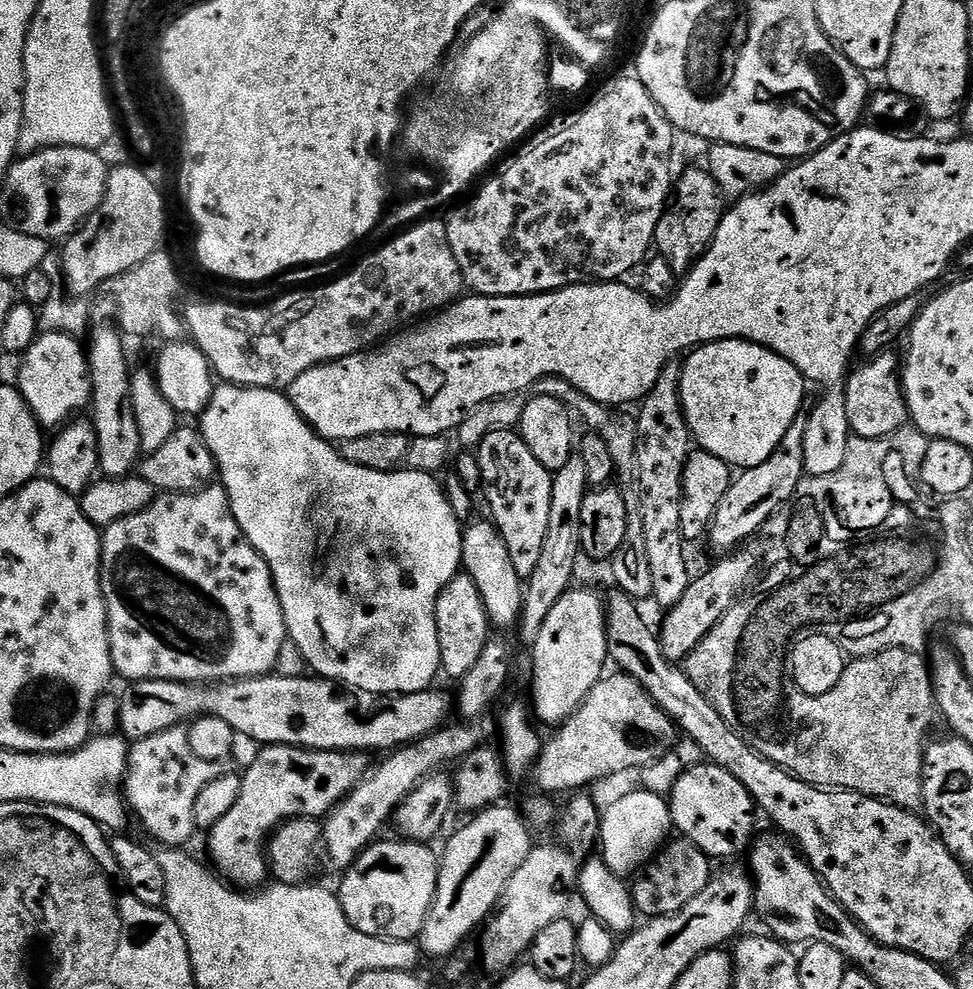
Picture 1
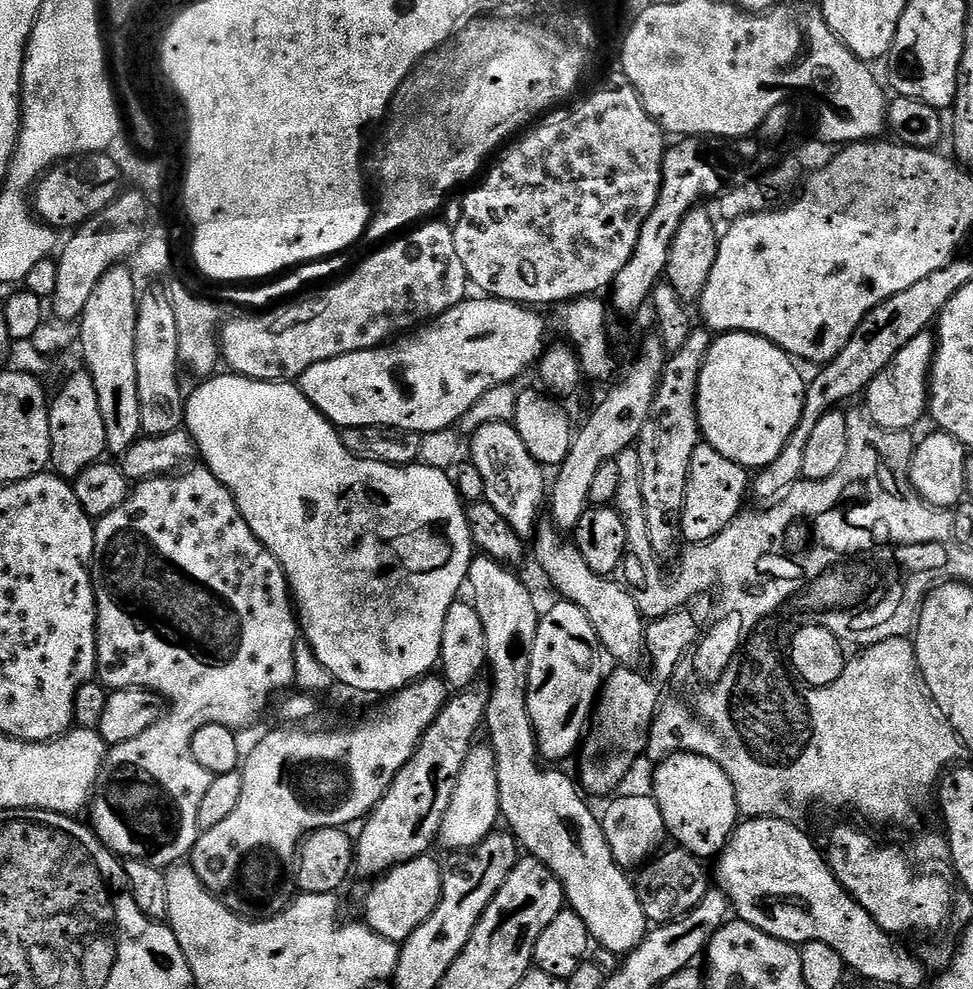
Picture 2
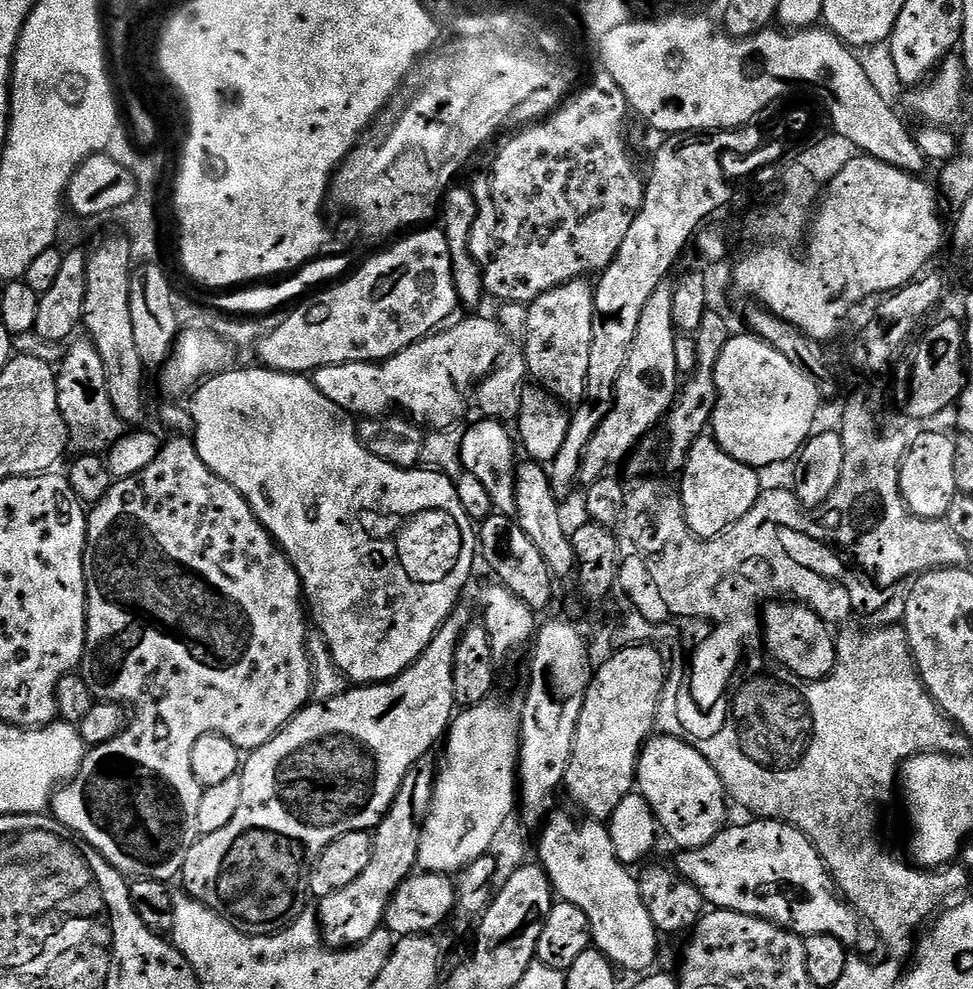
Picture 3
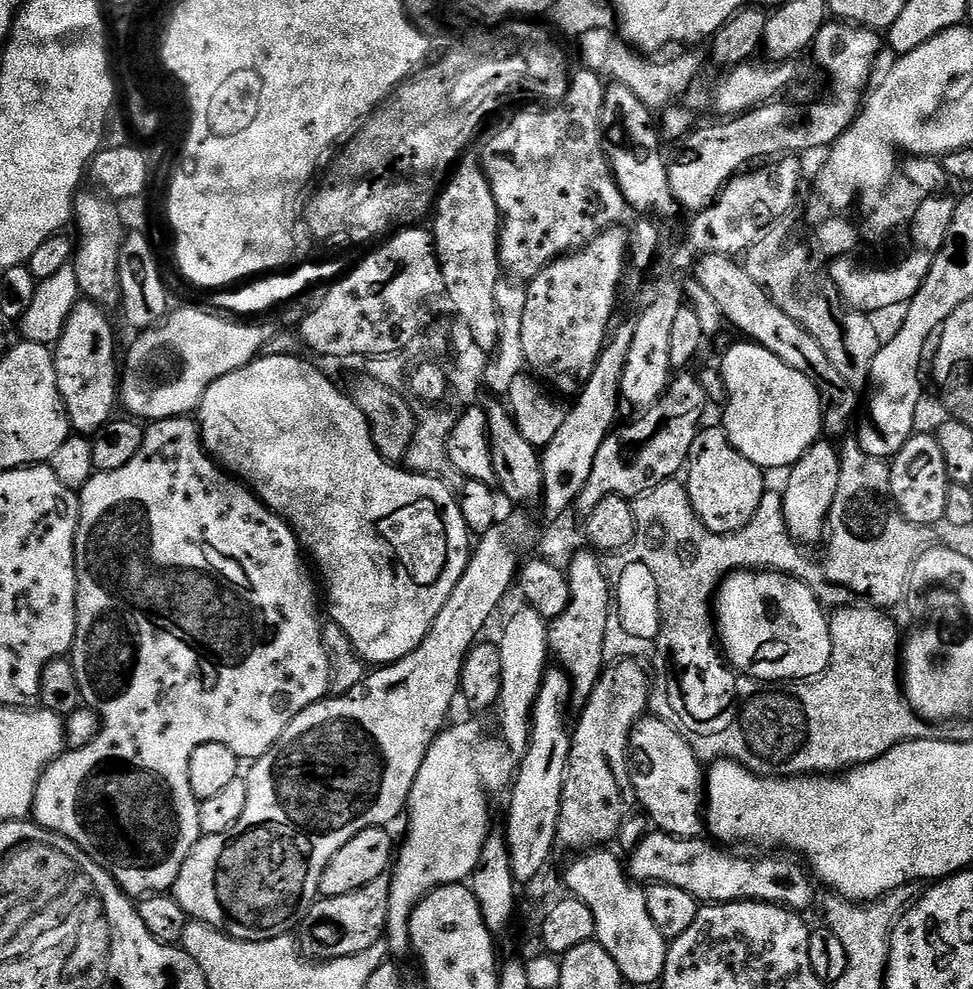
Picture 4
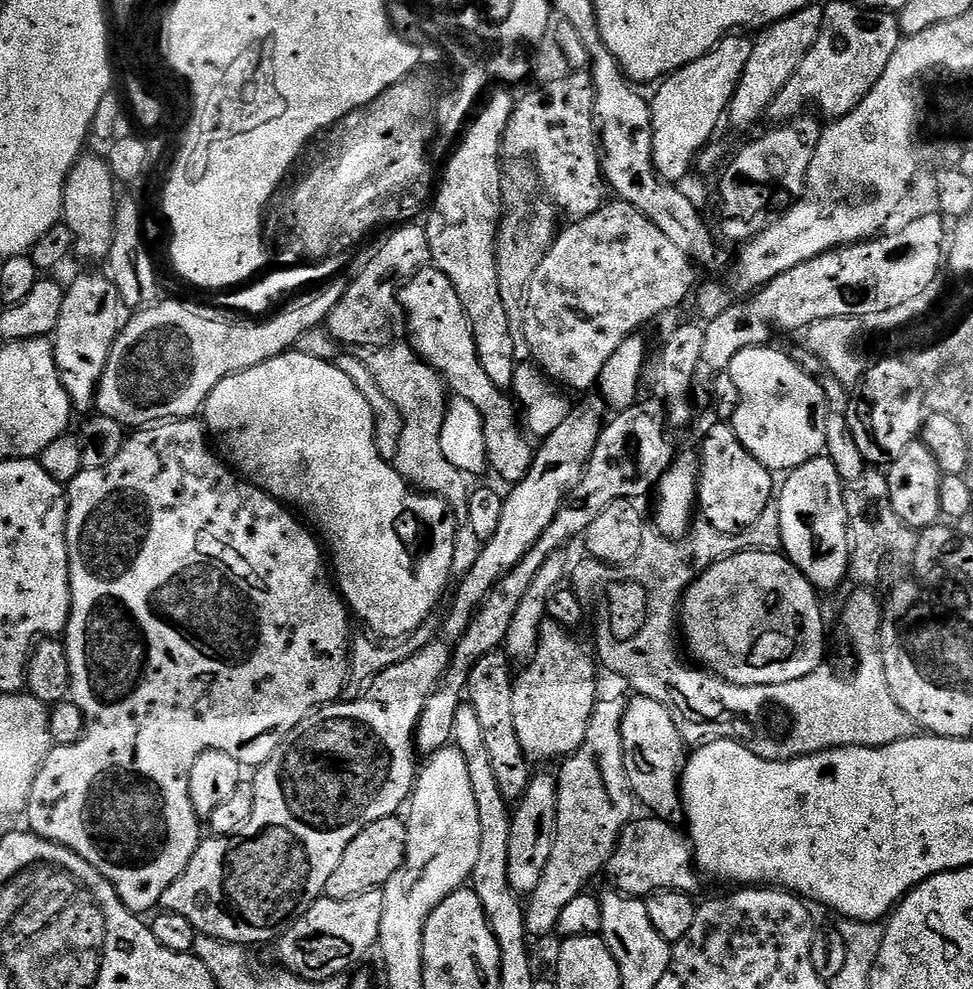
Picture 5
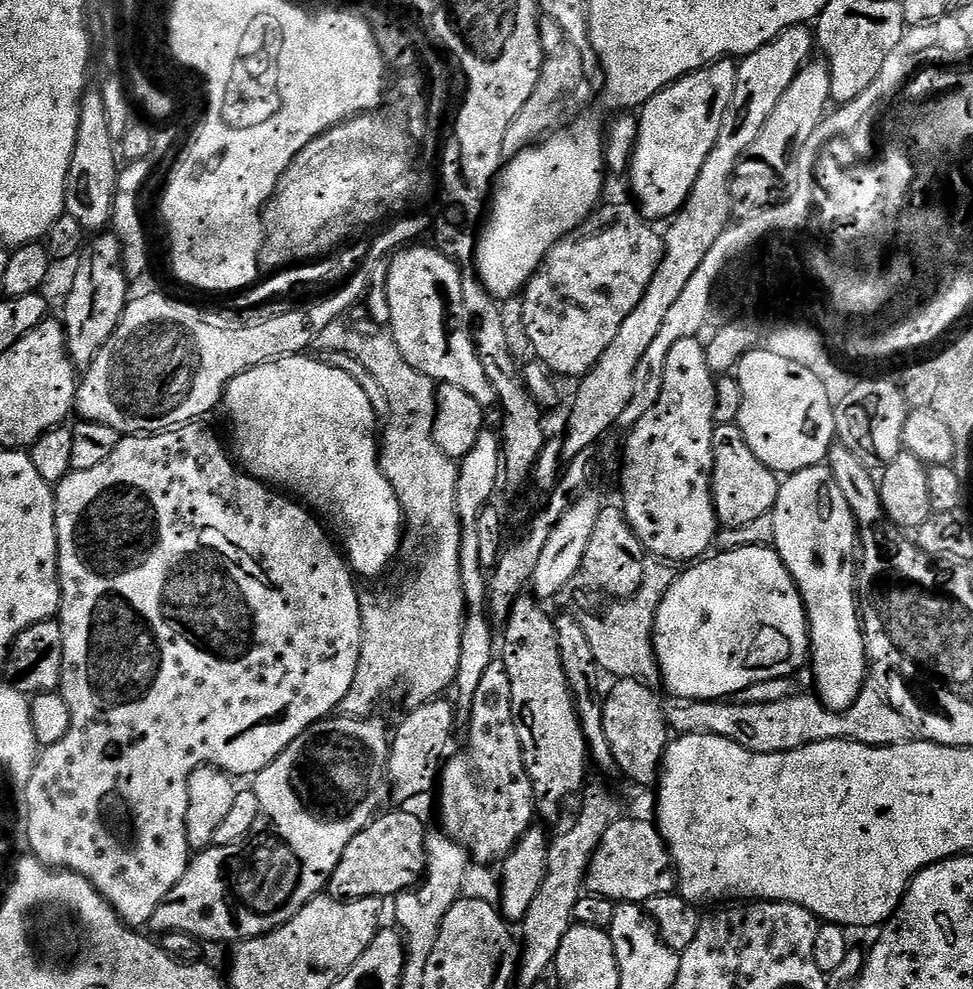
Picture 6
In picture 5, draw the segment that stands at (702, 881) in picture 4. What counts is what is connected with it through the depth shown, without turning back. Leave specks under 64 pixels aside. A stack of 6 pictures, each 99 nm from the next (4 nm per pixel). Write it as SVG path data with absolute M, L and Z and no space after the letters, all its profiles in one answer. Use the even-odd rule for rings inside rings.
M655 818L647 819L633 819L624 827L624 833L606 869L606 877L612 883L609 885L615 891L633 898L647 898L661 890L696 894L701 877L694 859L692 841L677 825Z

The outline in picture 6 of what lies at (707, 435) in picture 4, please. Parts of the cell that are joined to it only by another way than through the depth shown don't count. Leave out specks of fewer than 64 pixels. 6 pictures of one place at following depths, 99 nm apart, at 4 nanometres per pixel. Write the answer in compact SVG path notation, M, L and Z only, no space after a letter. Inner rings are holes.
M739 423L717 424L714 430L714 470L712 471L712 501L716 518L728 530L750 526L758 518L768 516L778 502L782 480L769 470L750 450Z

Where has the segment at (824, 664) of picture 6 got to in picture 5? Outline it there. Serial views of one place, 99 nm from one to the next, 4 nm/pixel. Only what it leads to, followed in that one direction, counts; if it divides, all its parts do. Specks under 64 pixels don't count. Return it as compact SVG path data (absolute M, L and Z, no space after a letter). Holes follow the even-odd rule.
M827 454L815 456L802 466L793 468L783 477L784 485L778 488L780 505L780 542L783 555L792 561L792 565L812 583L812 587L821 593L832 592L850 576L850 553L848 550L848 515L844 505L845 481L840 479L834 462Z

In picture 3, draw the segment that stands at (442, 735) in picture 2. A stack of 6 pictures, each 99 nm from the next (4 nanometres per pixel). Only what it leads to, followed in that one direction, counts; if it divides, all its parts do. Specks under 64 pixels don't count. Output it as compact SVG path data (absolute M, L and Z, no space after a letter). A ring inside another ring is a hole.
M426 755L406 774L390 810L380 820L372 832L372 853L370 864L350 886L338 890L329 896L319 897L318 923L320 939L333 950L353 948L366 942L384 923L384 912L392 900L398 886L417 871L420 830L428 807L432 804L432 795L436 785L437 761Z

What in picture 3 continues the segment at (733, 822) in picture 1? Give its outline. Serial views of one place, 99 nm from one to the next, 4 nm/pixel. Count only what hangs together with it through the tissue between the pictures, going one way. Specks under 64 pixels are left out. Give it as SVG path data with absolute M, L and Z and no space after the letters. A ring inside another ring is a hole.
M656 734L640 749L640 759L636 761L636 788L639 795L646 798L650 810L656 816L657 825L673 840L677 849L701 848L706 846L726 827L729 801L726 799L724 783L718 778L714 766L687 740L679 736Z

